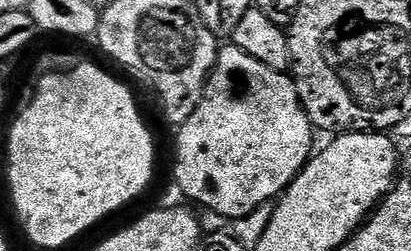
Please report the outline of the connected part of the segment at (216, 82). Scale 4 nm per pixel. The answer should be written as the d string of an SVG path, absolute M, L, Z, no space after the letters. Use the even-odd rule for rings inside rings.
M228 43L224 49L221 48L216 54L216 66L208 75L208 81L204 84L204 97L198 103L198 107L194 111L194 115L190 115L190 119L186 119L184 125L179 126L176 137L176 175L174 181L181 185L185 198L189 202L197 201L209 213L217 213L223 217L245 217L250 215L258 207L275 202L277 198L283 194L284 190L292 184L293 179L299 175L304 166L308 164L313 156L312 149L312 133L314 134L314 126L308 120L306 111L300 102L300 96L296 90L296 82L288 73L279 73L270 67L266 67L266 63L258 63L258 59L250 59L250 55L242 52L237 45Z

